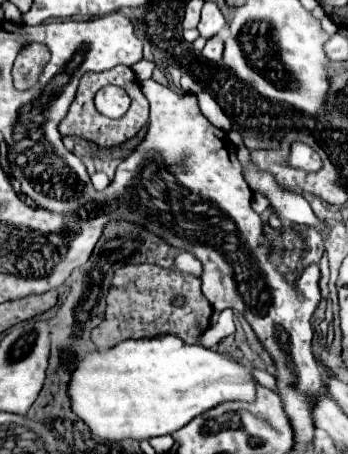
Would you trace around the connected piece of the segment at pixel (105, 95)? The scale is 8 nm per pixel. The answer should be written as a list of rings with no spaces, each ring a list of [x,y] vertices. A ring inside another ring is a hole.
[[[108,85],[97,92],[94,103],[105,117],[121,117],[127,111],[127,93],[121,87]]]

